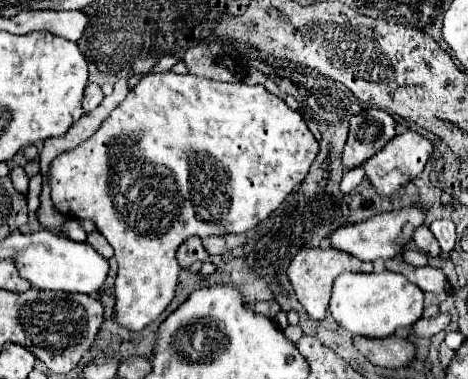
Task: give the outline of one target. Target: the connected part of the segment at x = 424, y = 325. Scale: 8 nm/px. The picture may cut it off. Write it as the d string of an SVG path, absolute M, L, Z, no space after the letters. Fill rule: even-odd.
M438 313L430 319L422 317L418 323L412 325L412 331L418 335L418 337L432 337L436 333L440 333L442 329L446 329L446 325L450 323L450 315L448 313Z

